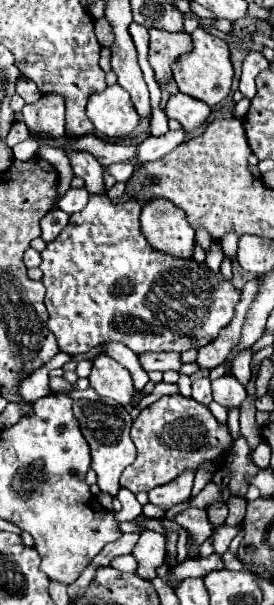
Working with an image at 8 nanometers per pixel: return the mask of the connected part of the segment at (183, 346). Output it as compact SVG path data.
M92 194L86 208L82 212L76 212L70 216L66 228L60 232L60 236L56 240L52 240L46 250L42 252L42 264L40 264L40 270L44 272L44 278L42 278L42 284L46 286L46 308L48 308L48 314L50 314L50 320L48 320L48 328L50 332L56 336L58 340L58 346L60 350L72 354L72 356L78 356L78 354L86 354L88 350L92 350L94 346L98 344L104 344L104 342L112 342L112 340L118 340L122 344L126 344L132 352L136 354L142 354L142 352L184 352L184 350L198 350L206 344L210 344L218 332L230 324L230 320L234 318L234 312L236 312L236 304L240 300L240 294L242 290L234 288L234 284L230 280L226 280L220 272L212 272L206 264L198 264L194 262L194 258L188 258L188 260L176 260L174 256L168 256L164 252L156 252L148 240L142 236L140 232L140 204L136 200L130 200L126 204L118 204L114 206L108 196L98 196L98 194Z

